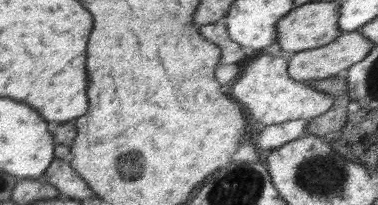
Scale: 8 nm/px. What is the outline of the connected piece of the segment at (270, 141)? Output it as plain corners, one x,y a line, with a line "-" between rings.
292,120
283,124
265,126
257,136
257,145
254,145
254,148
259,152
281,148
291,141
306,136
307,127
307,120

